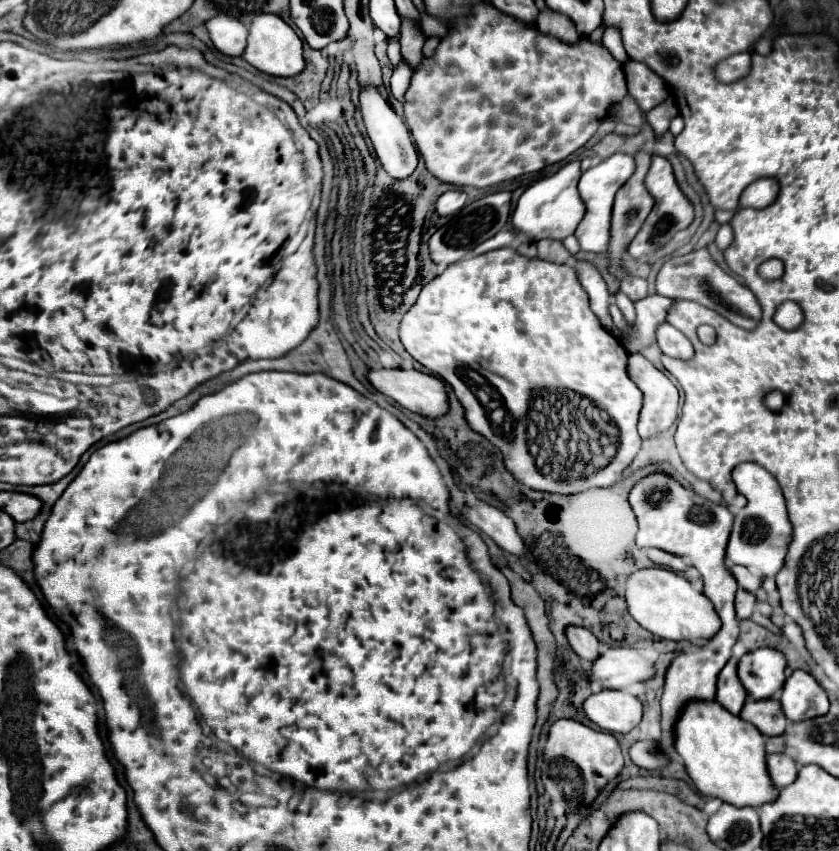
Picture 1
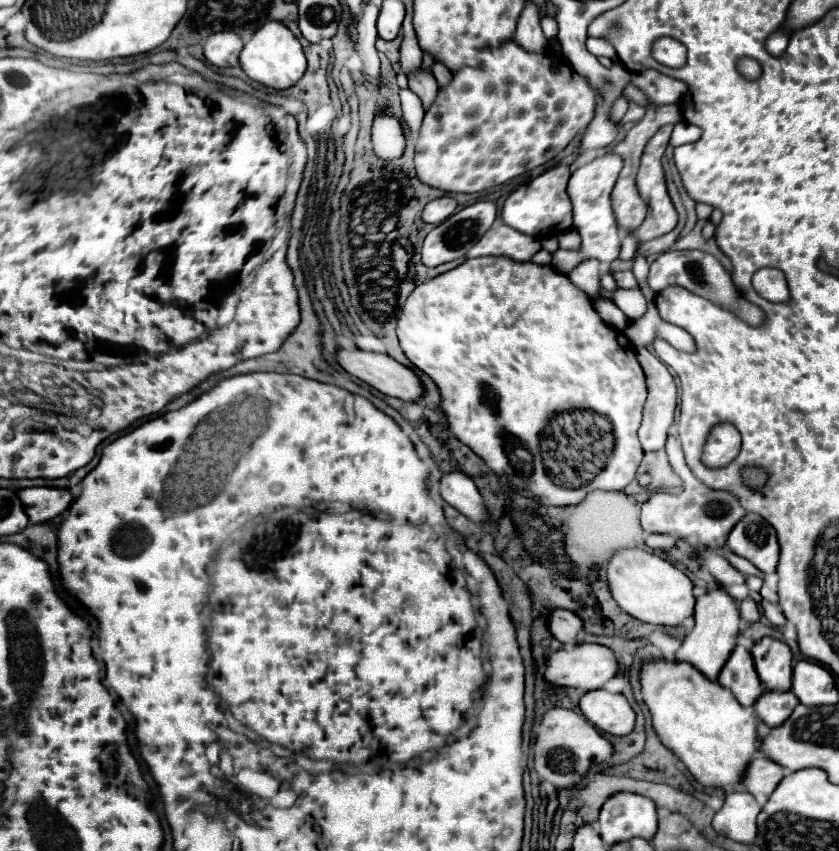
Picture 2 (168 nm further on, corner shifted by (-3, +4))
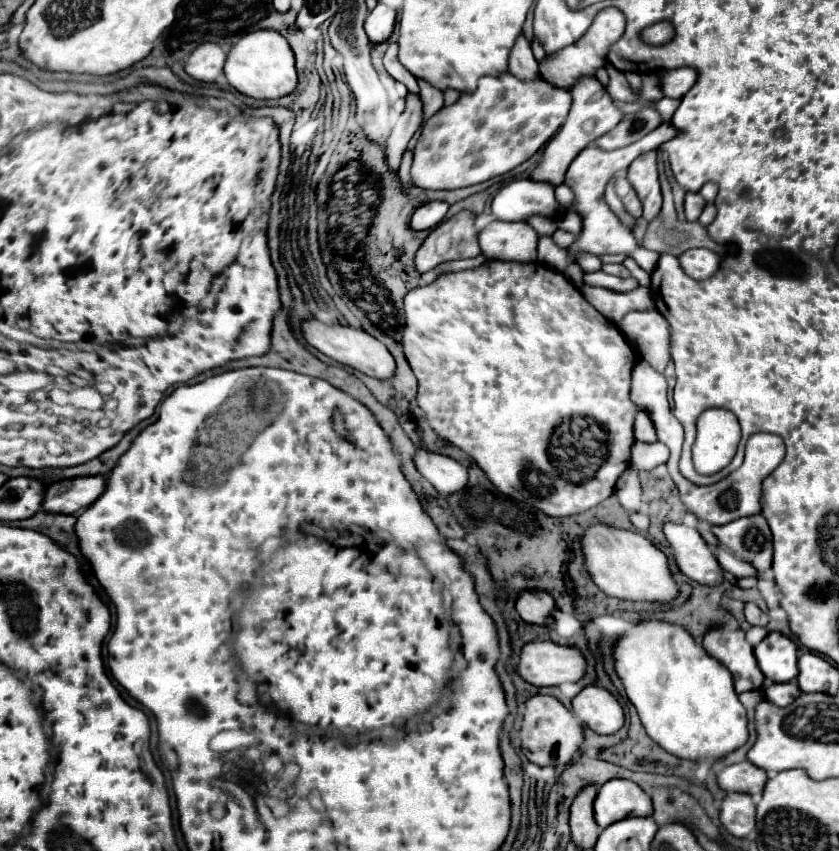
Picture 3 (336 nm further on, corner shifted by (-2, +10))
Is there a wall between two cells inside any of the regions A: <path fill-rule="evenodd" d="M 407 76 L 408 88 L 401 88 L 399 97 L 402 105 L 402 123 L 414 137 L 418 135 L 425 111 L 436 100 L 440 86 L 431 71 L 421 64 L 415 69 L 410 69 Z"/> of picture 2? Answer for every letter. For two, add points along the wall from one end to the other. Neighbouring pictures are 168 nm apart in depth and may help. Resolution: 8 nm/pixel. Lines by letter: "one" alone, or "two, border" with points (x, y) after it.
A: two, border (407, 88), (417, 96), (425, 110)

